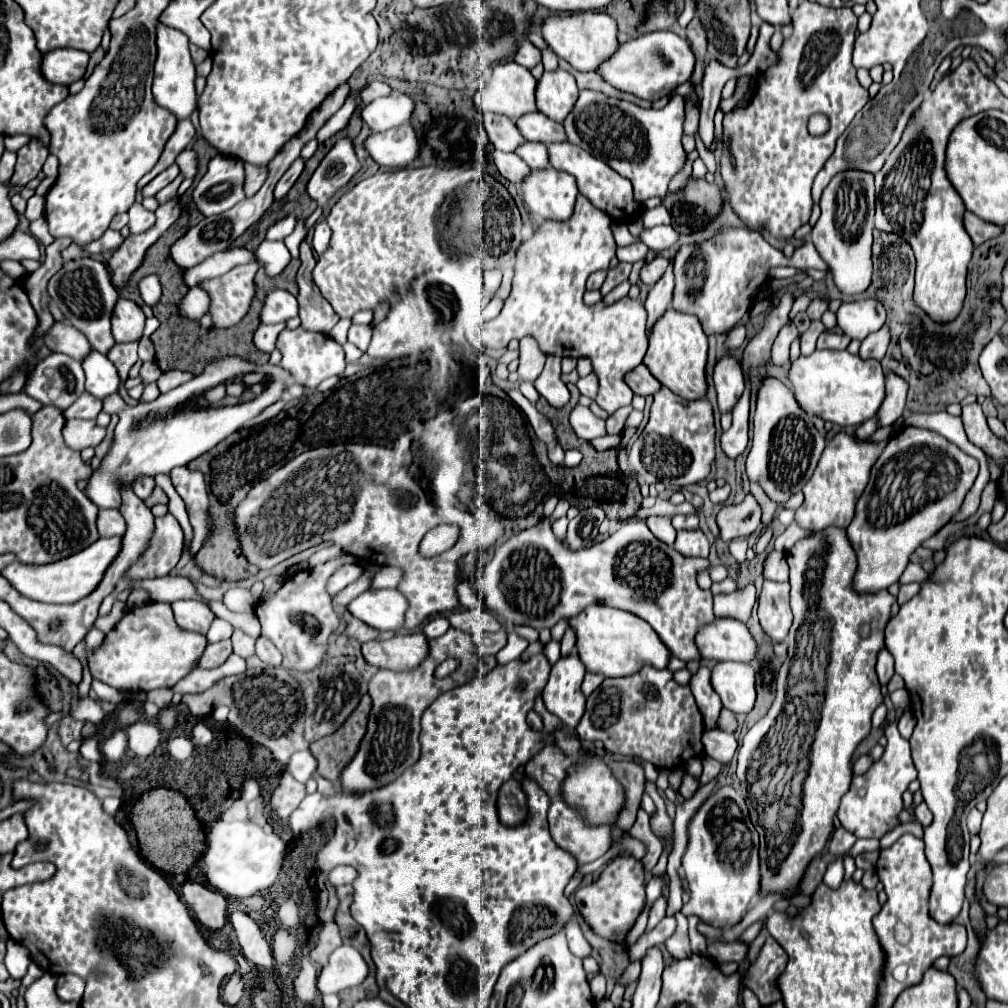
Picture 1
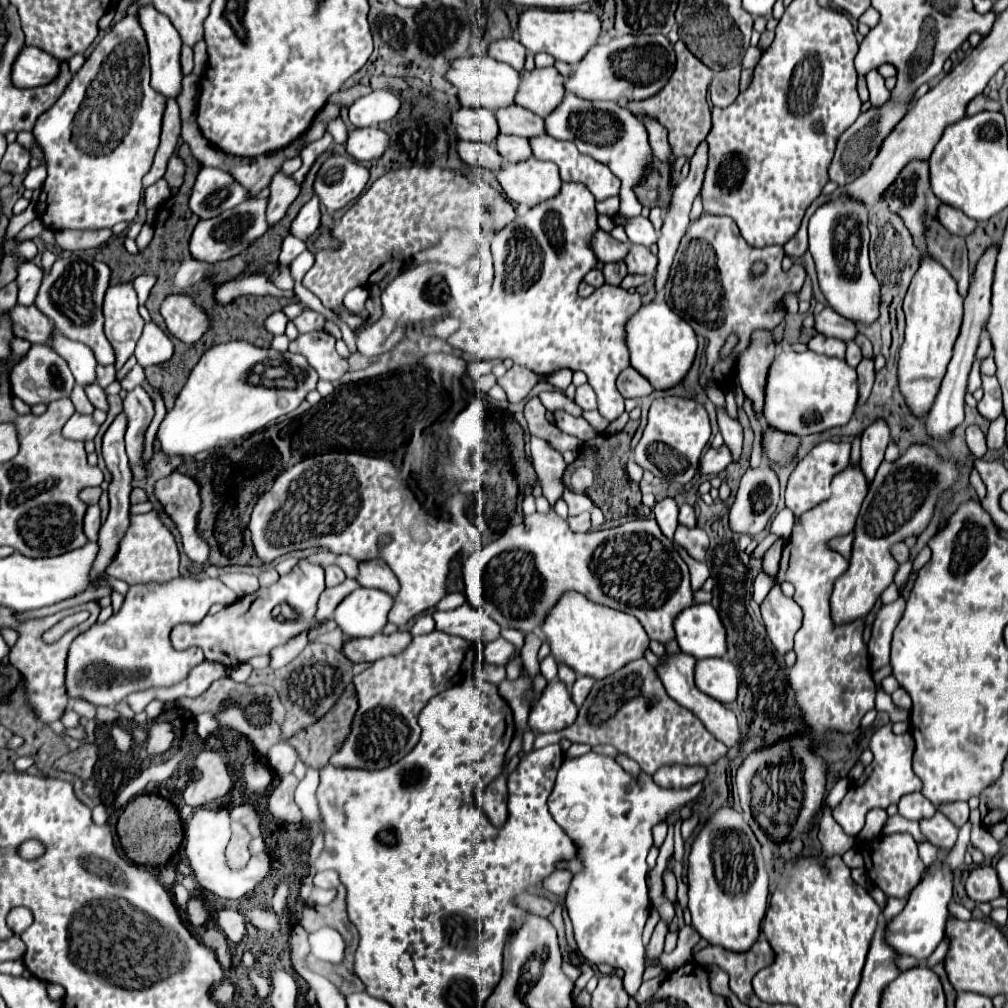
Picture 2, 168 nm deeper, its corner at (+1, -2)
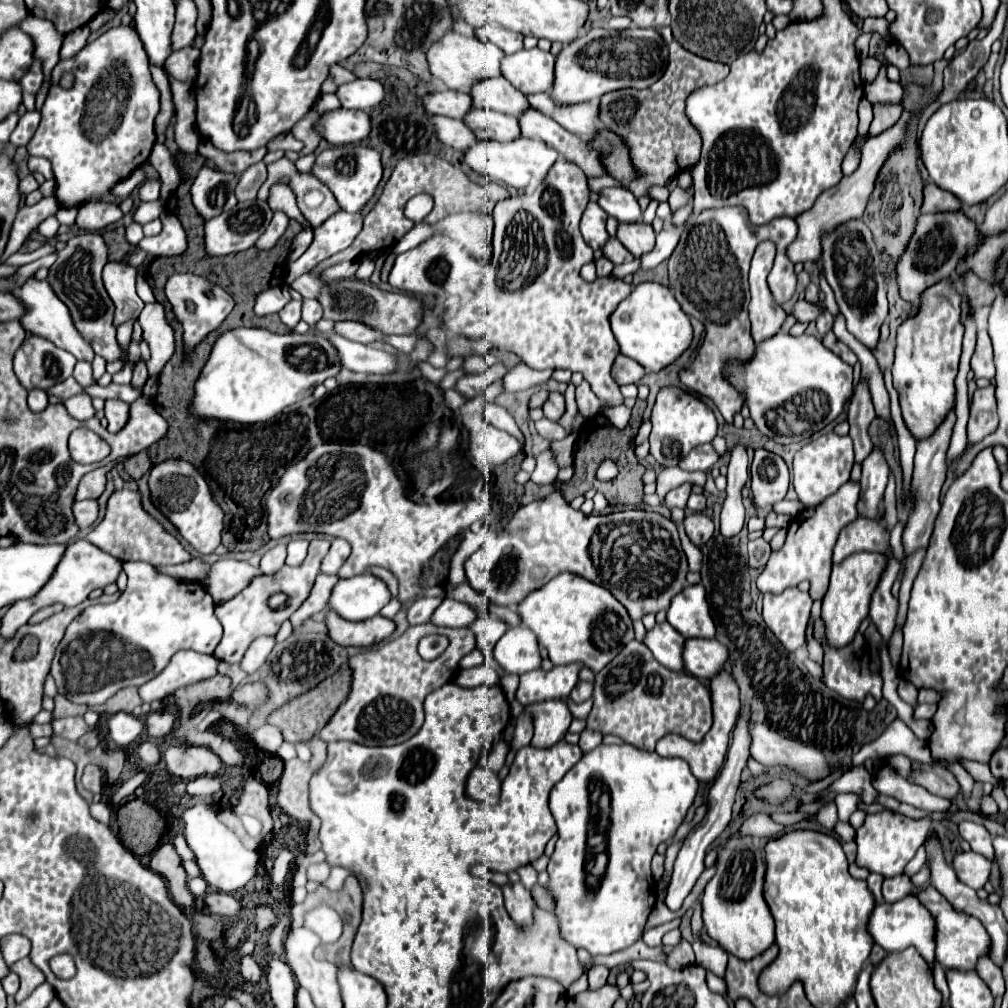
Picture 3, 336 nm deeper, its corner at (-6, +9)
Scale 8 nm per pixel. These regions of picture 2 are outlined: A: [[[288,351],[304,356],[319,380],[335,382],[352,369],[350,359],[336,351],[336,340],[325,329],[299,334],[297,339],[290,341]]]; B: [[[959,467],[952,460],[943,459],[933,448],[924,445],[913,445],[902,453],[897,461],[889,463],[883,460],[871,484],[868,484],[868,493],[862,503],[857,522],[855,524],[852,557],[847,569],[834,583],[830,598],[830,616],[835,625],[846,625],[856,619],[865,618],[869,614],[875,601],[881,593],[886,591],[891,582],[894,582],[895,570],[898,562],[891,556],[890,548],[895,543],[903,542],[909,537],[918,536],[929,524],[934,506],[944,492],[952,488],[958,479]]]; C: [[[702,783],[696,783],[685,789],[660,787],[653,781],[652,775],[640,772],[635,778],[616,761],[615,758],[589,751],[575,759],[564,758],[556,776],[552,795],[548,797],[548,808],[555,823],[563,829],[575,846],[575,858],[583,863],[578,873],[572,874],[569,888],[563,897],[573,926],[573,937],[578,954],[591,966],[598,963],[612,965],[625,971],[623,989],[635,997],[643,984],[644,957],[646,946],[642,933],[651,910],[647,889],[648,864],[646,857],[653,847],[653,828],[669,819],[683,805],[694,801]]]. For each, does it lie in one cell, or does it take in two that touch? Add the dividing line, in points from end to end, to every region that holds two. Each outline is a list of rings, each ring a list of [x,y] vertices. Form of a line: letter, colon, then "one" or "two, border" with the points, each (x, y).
A: one
B: one
C: one

